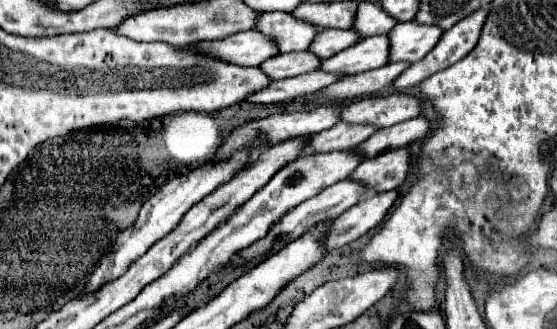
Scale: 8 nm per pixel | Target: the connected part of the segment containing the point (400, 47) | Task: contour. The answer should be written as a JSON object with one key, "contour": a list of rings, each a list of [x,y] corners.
{"contour":[[[417,21],[399,23],[389,33],[389,41],[391,41],[389,61],[415,63],[423,59],[439,43],[441,35],[443,35],[443,29],[435,25],[425,25]]]}

